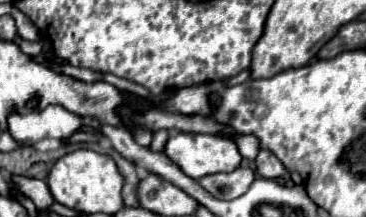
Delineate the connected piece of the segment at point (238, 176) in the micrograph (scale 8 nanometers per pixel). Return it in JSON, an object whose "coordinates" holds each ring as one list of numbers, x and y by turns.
{"coordinates":[[235,169,233,173,215,173,199,179,199,185,209,191,217,199,235,199,247,191,247,187,255,181,255,173,251,169]]}

